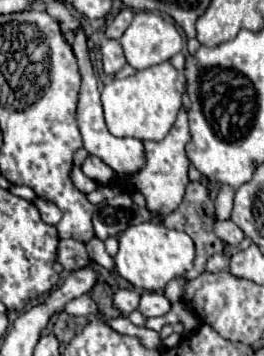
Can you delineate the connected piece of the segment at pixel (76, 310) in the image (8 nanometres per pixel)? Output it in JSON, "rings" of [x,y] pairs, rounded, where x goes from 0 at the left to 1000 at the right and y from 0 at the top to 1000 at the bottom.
{"rings":[[[314,826],[314,831],[284,837],[284,843],[269,843],[246,860],[246,876],[269,882],[269,888],[337,888],[337,882],[367,876],[367,854],[337,826]]]}

